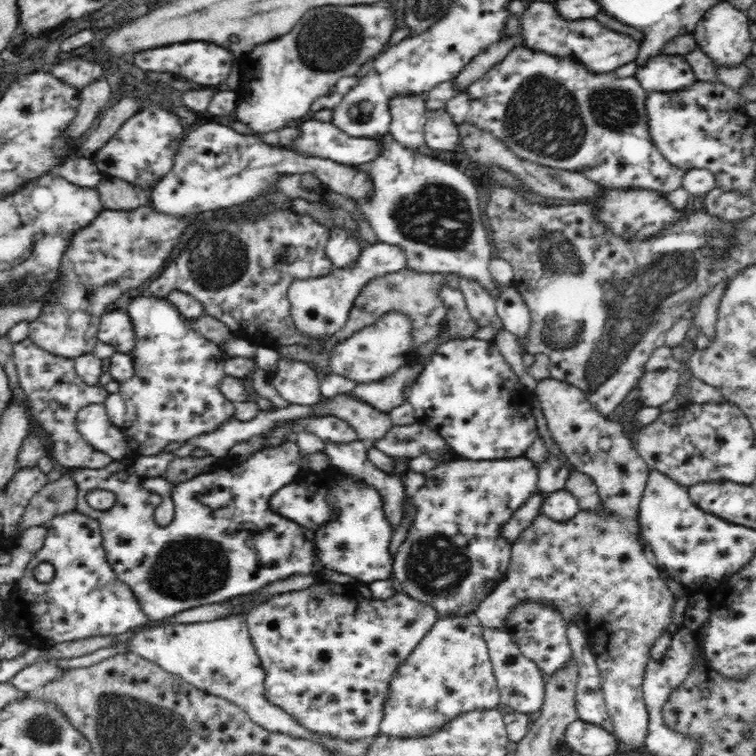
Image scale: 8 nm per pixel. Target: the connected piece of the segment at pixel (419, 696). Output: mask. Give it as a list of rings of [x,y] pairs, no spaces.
[[[470,616],[440,617],[399,666],[398,673],[390,684],[383,710],[384,718],[379,724],[380,732],[390,737],[428,737],[460,714],[497,708],[501,704],[501,698],[493,674],[488,647],[483,639],[483,627]]]

